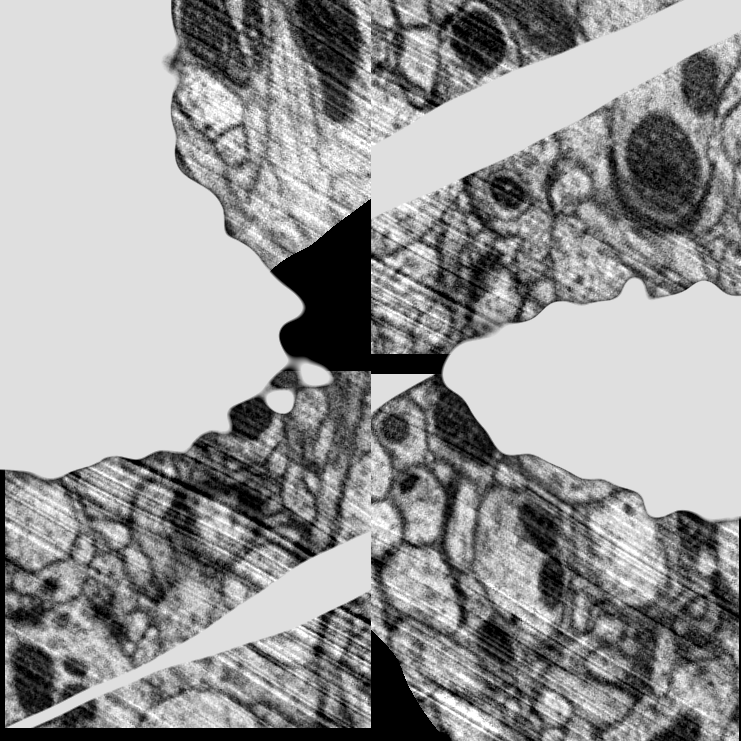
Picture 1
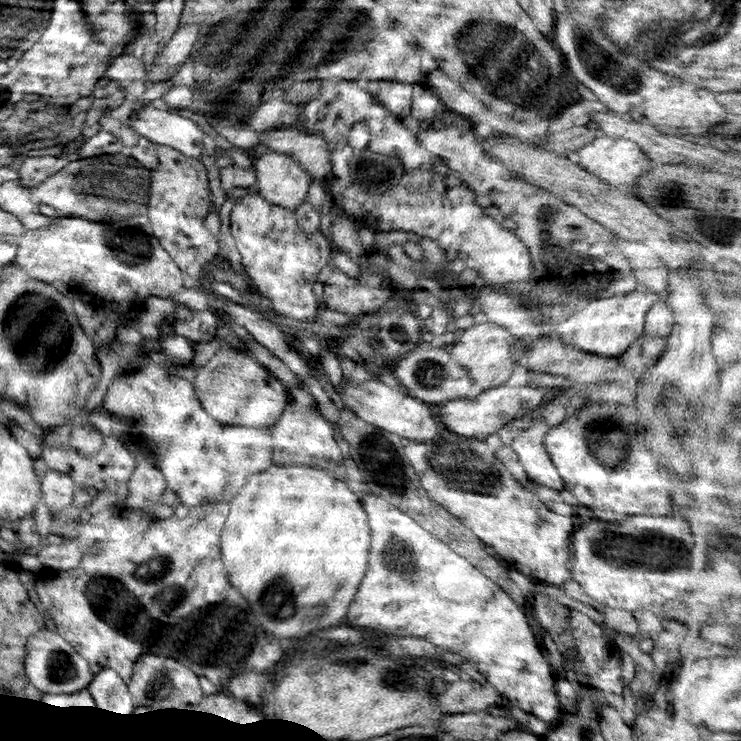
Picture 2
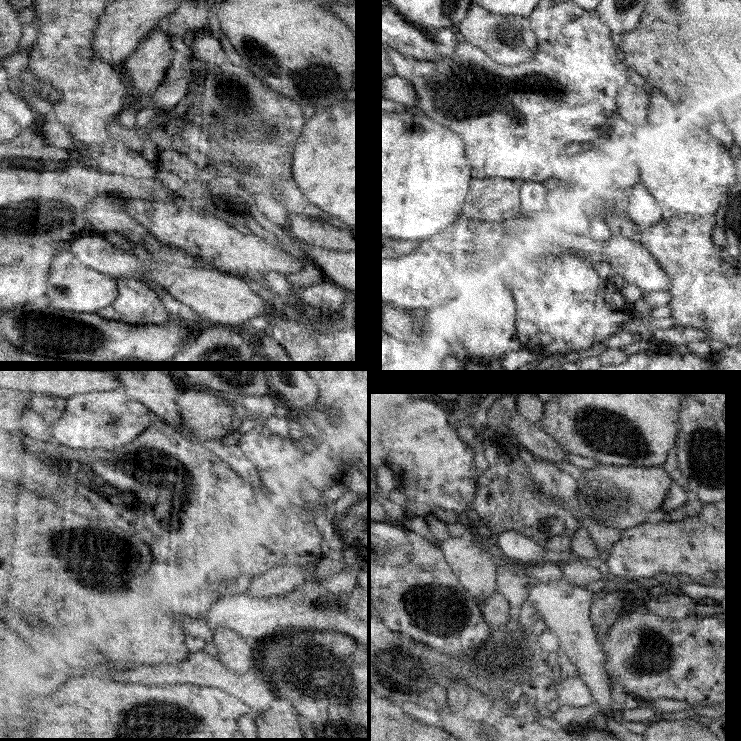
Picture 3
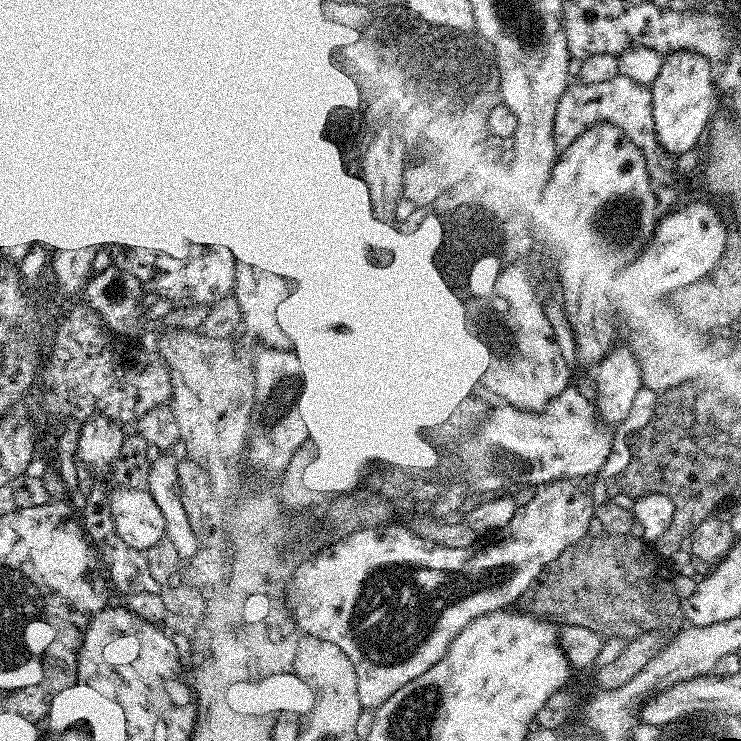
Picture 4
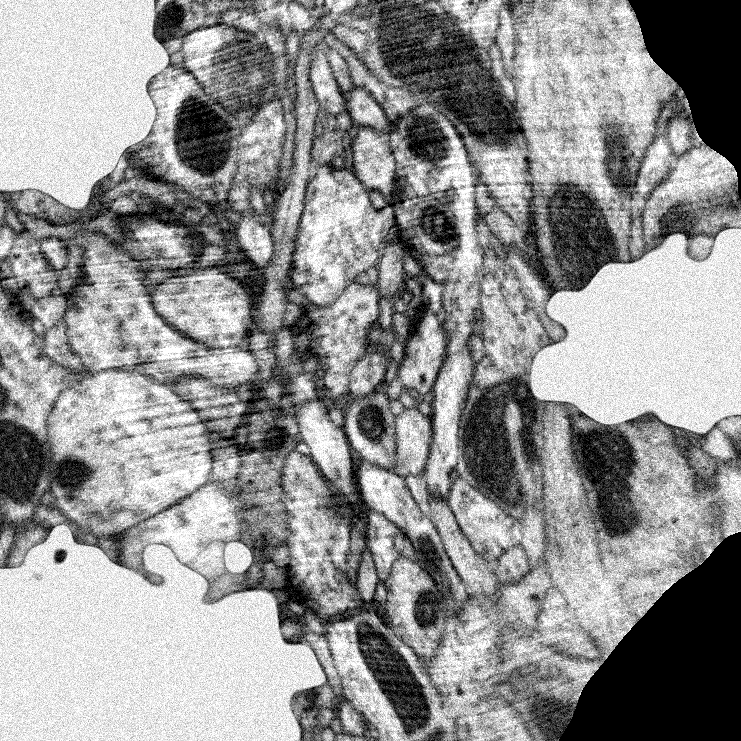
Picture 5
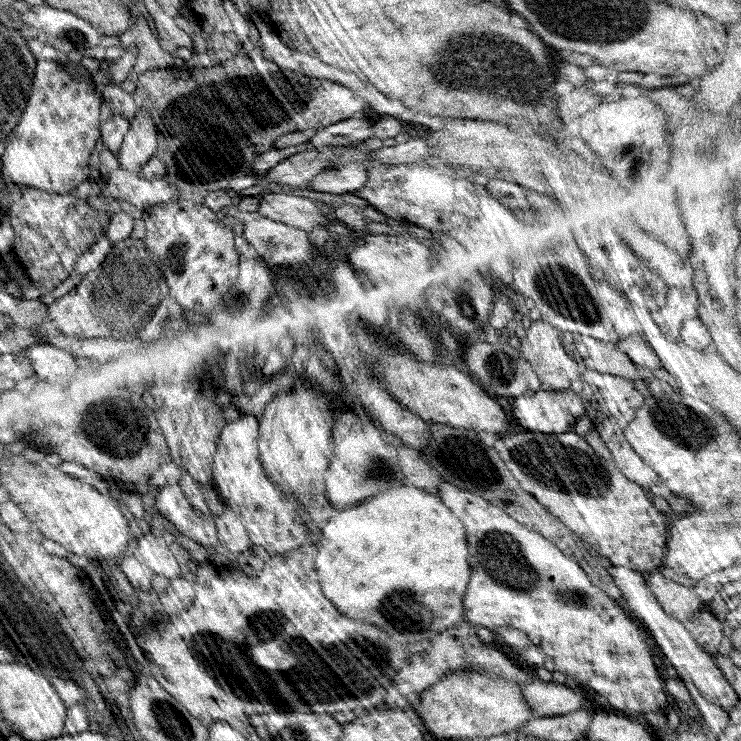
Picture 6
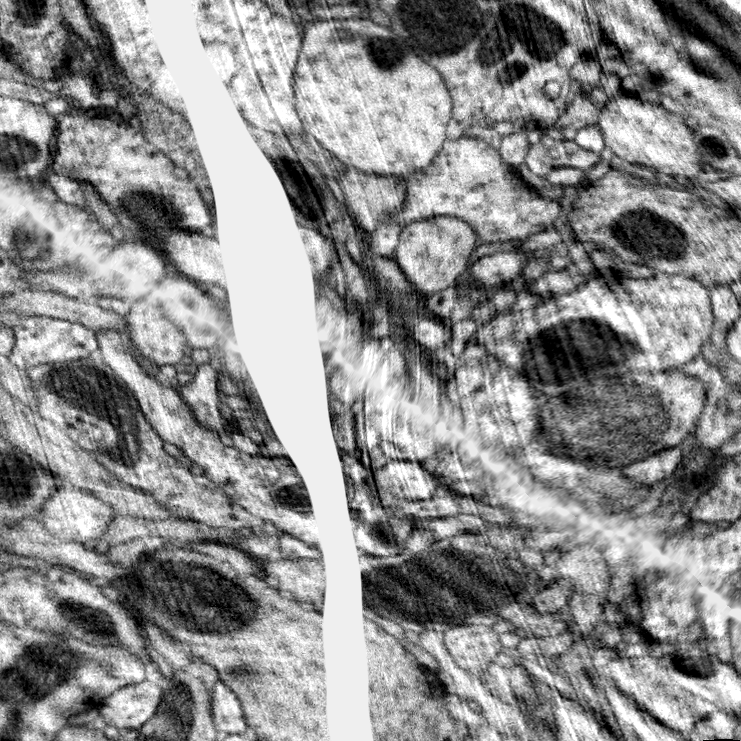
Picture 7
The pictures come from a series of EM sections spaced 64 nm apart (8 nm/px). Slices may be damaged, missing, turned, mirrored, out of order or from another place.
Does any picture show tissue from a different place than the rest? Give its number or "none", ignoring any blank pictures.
4

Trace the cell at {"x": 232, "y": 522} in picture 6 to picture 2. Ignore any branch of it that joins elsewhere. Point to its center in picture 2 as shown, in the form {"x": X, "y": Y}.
{"x": 143, "y": 484}

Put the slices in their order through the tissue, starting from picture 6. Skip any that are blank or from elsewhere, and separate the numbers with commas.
6, 2, 7, 5, 1, 3

